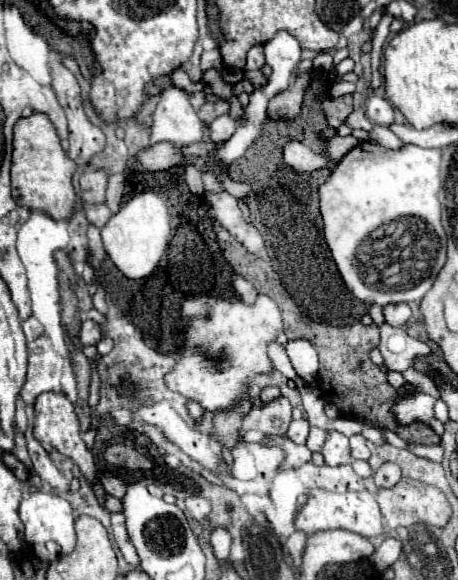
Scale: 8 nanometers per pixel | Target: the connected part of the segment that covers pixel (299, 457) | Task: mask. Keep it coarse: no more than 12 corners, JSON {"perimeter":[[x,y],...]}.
{"perimeter":[[266,435],[262,445],[284,451],[282,469],[298,469],[312,453],[284,435]]}

